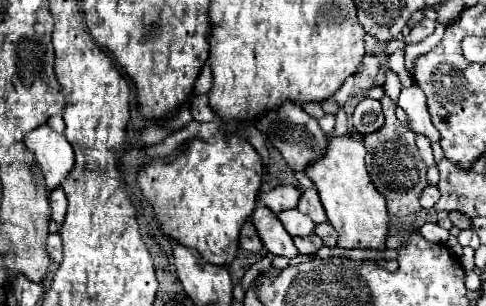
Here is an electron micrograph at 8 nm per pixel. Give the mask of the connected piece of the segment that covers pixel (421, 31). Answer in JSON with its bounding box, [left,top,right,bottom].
[404,18,436,44]

